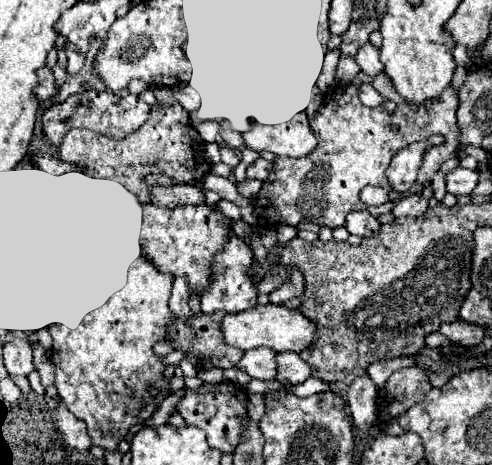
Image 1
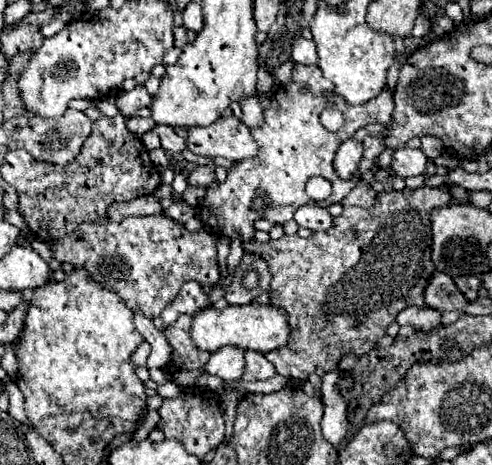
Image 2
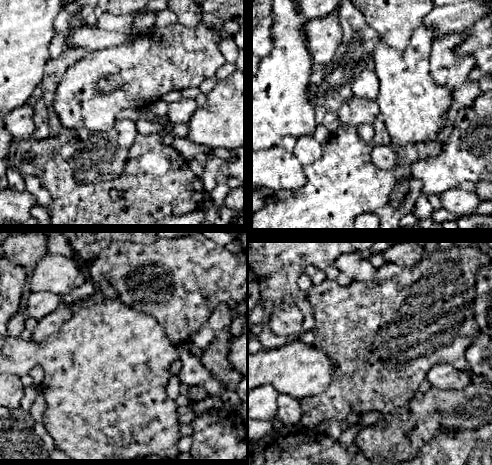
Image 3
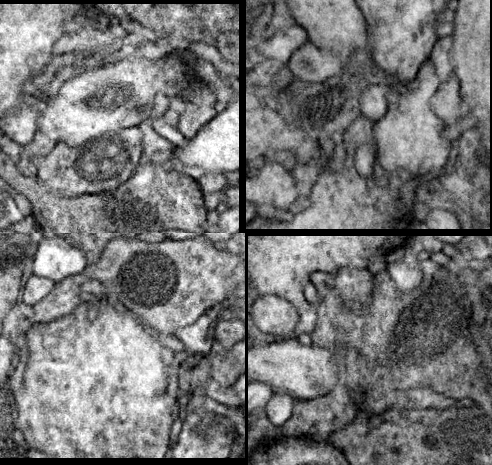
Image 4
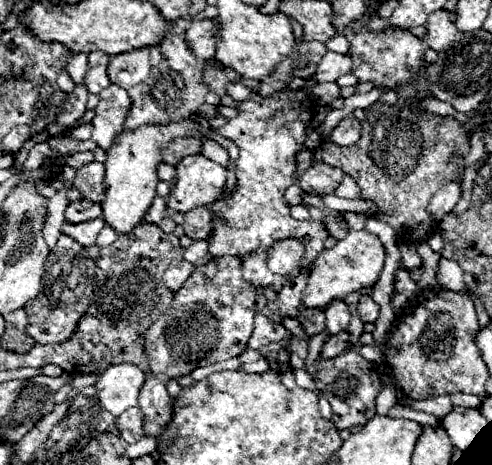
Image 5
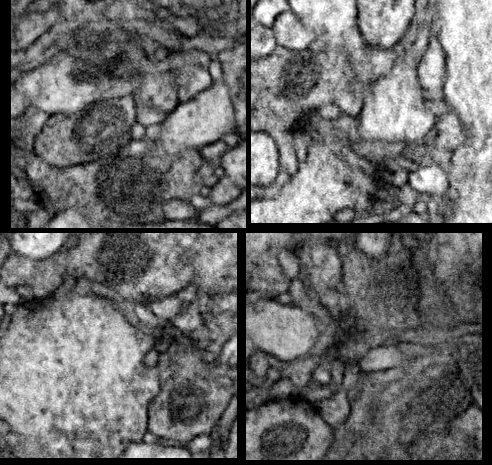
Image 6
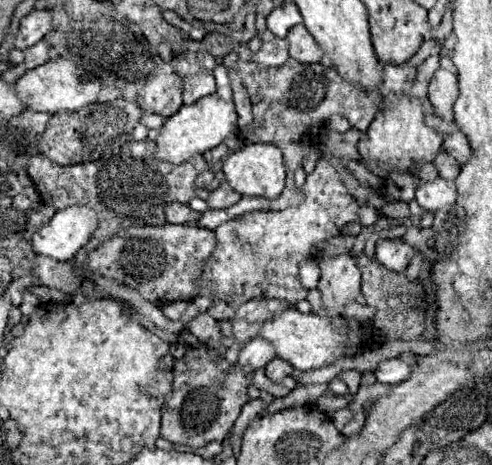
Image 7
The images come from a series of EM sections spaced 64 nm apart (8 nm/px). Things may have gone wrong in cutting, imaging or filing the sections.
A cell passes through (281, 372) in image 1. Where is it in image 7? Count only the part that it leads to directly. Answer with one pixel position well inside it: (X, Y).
(277, 369)

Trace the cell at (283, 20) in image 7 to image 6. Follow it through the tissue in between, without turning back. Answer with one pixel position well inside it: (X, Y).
(269, 8)

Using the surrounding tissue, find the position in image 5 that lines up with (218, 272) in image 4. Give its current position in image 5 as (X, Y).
(232, 275)

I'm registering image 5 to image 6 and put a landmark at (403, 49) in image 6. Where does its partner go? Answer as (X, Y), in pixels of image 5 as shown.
(216, 0)

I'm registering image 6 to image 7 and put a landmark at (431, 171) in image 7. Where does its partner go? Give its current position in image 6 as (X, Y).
(424, 154)

